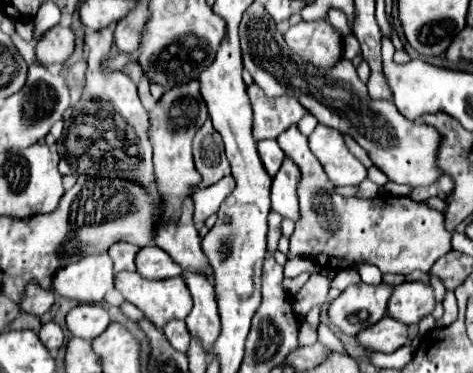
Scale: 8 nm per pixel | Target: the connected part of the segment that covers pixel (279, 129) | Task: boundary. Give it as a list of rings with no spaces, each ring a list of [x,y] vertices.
[[[248,86],[248,98],[254,110],[254,140],[278,138],[288,126],[296,124],[308,110],[296,98],[268,98],[260,86]]]

